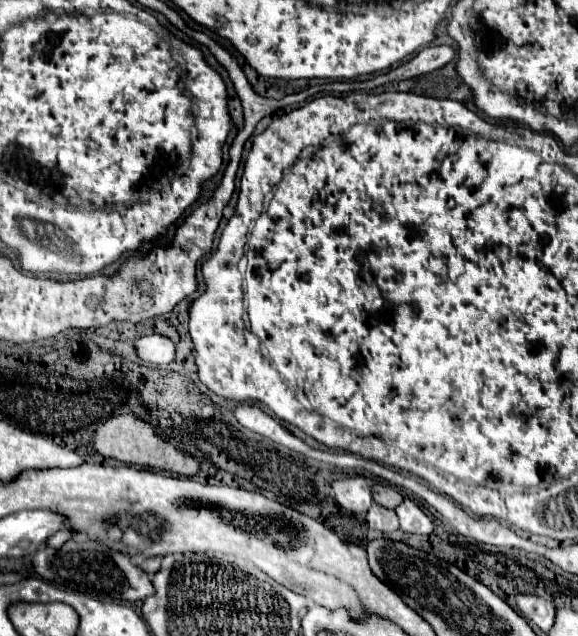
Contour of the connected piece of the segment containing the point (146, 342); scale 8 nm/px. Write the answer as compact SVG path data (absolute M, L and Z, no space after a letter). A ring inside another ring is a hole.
M159 333L141 337L139 341L135 341L135 347L139 357L153 365L171 363L175 359L175 343L169 337L163 337Z

